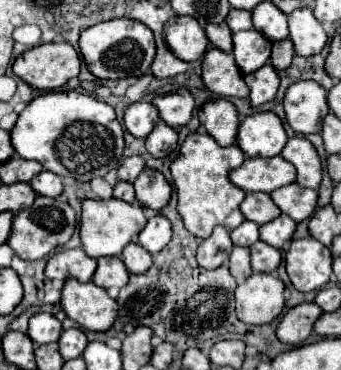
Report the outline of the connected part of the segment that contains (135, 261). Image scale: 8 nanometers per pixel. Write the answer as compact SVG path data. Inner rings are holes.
M133 242L125 246L121 258L123 258L123 262L125 262L125 266L131 274L141 274L141 272L149 270L149 266L153 264L151 254L145 248L141 248L139 244L133 244Z

